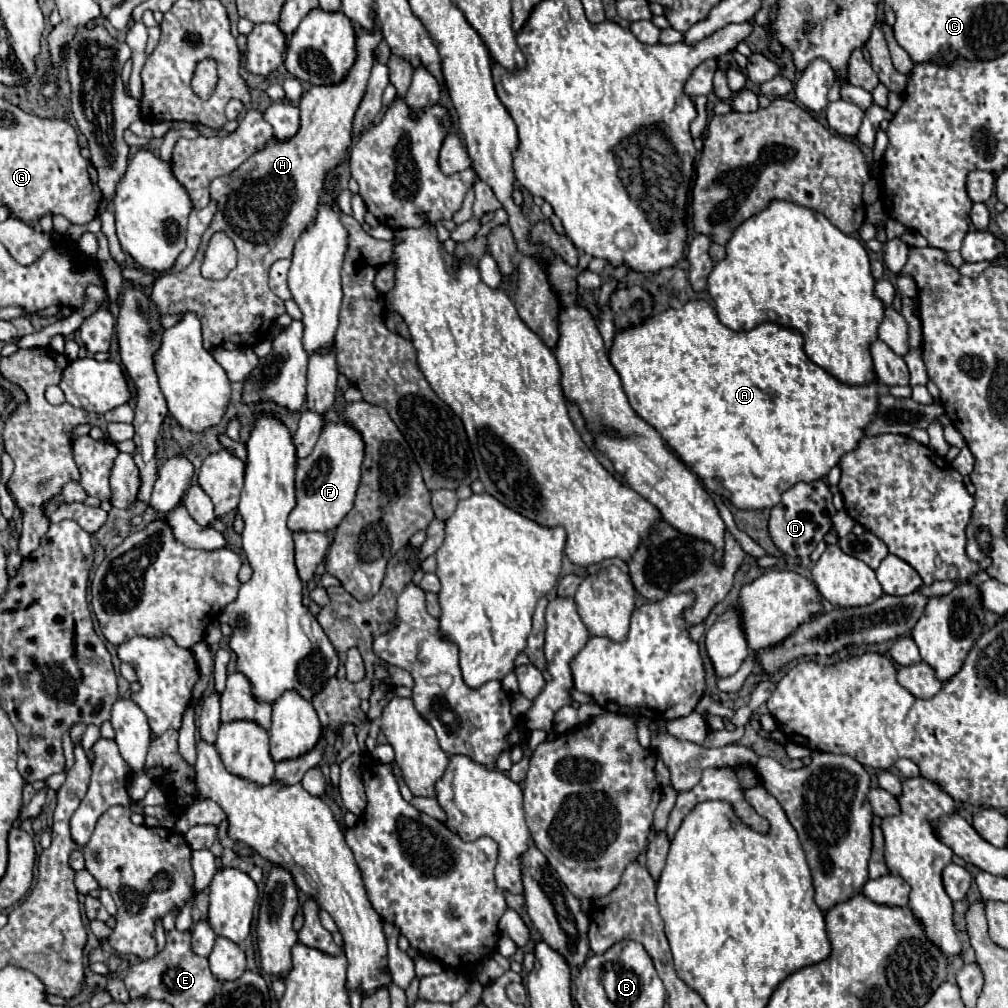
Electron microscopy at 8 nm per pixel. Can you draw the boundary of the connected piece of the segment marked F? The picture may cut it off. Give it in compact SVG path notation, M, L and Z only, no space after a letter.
M339 420L323 428L311 456L297 462L297 506L291 510L287 520L291 532L329 532L339 526L343 516L353 508L355 492L361 480L363 456L363 440L349 424Z

